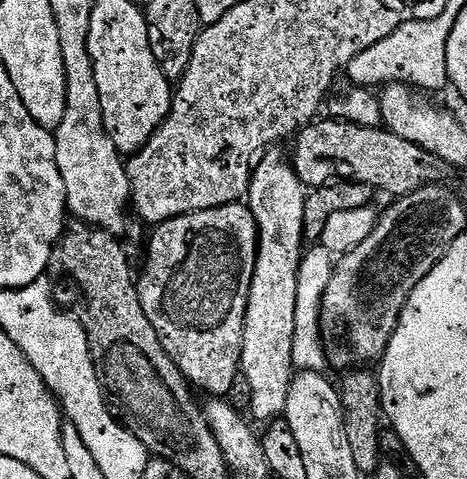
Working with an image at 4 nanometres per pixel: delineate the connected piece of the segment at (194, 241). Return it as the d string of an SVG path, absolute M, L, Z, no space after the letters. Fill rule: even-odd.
M237 202L167 220L155 225L151 232L148 261L144 264L144 273L138 276L142 310L146 310L146 318L150 318L150 324L154 326L163 348L189 383L195 389L198 387L208 392L207 395L211 397L227 397L234 376L240 369L249 284L254 278L256 241L260 239L254 214L247 203ZM213 304L220 308L211 312L208 308Z

